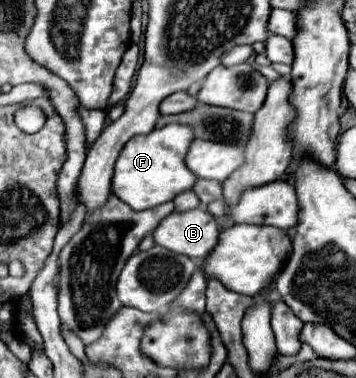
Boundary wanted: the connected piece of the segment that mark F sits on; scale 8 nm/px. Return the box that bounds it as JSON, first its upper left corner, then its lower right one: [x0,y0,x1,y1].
[111,124,197,210]

